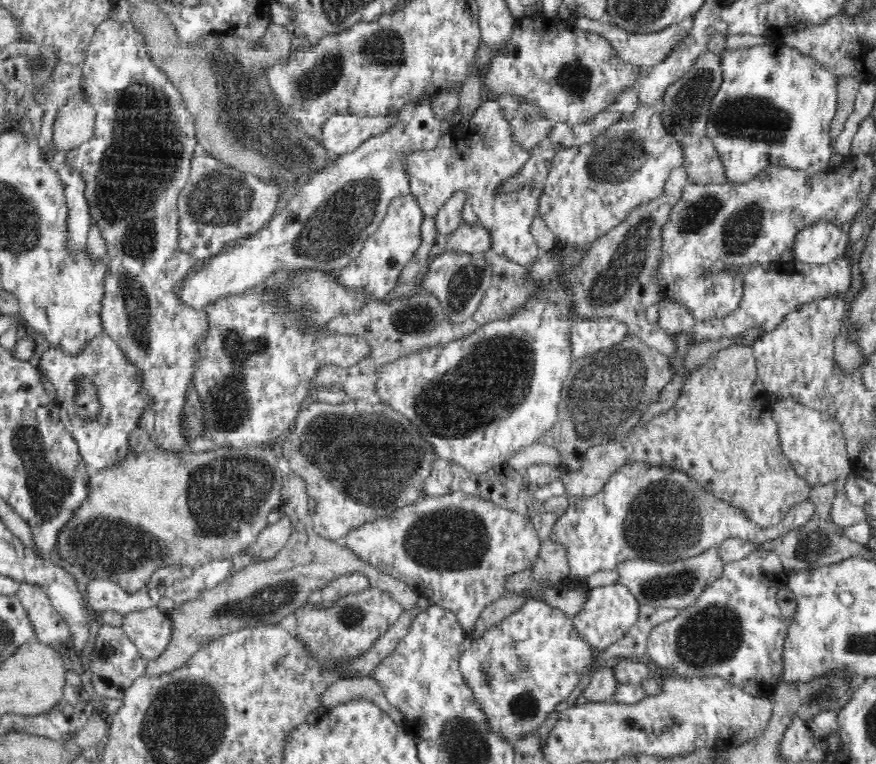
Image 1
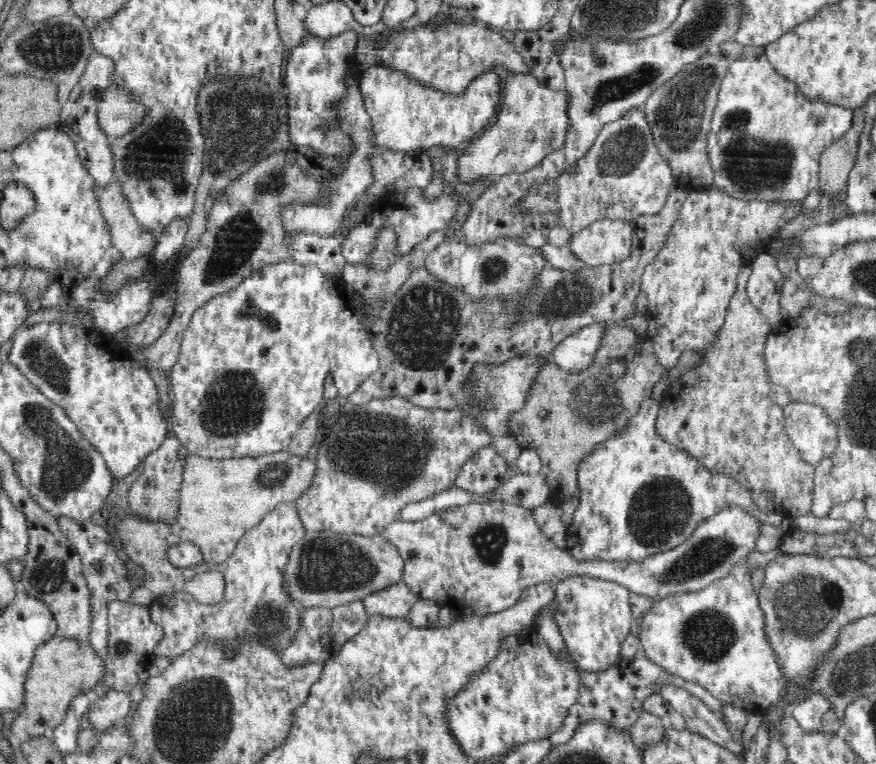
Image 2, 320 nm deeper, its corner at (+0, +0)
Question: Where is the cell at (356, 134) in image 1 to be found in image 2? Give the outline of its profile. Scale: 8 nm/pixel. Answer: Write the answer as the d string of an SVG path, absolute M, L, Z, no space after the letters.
M369 69L361 75L360 89L372 127L368 141L377 150L425 152L432 146L446 146L454 151L481 133L495 116L501 96L501 80L493 71L477 77L464 97L446 97L420 83L408 81L400 73Z

